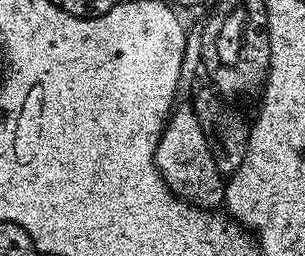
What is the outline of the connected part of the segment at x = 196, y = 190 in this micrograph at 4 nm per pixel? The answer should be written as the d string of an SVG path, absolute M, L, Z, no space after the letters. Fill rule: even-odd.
M182 102L168 116L164 135L160 137L156 149L156 167L176 197L183 198L191 206L219 207L224 200L225 179L220 173L218 164L214 164L212 146L208 143L202 124L198 124L193 103Z

